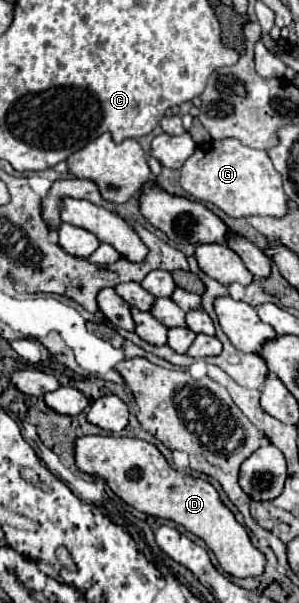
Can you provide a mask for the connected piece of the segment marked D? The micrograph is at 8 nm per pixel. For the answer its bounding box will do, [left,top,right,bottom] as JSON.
[75,436,265,578]

